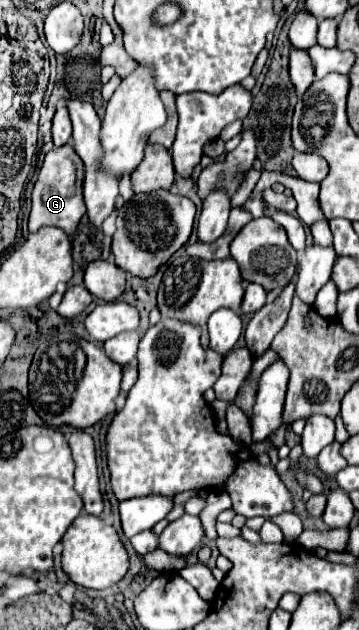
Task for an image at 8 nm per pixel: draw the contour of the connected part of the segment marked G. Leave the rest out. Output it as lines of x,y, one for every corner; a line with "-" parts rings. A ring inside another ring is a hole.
64,144
46,154
44,164
40,168
38,180
32,190
32,212
28,230
36,232
44,226
56,226
64,230
70,238
74,238
80,218
84,216
84,200
82,200
82,182
84,182
84,164
72,144

